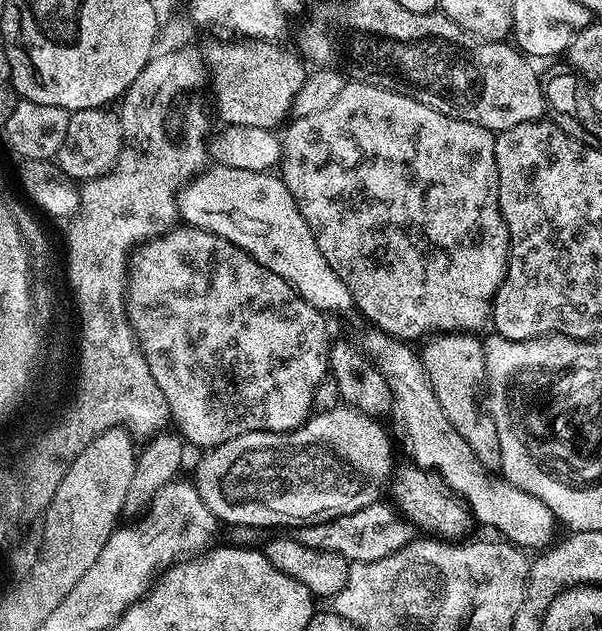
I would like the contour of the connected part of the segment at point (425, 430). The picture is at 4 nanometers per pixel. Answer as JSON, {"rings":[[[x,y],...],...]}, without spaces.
{"rings":[[[385,335],[379,336],[378,357],[376,364],[390,382],[390,390],[394,393],[396,413],[402,416],[402,425],[410,436],[410,449],[414,452],[413,464],[419,469],[437,473],[455,497],[465,502],[470,510],[471,518],[490,529],[495,529],[497,536],[503,541],[517,546],[523,551],[542,551],[555,540],[556,522],[552,511],[540,503],[528,491],[520,491],[511,481],[501,476],[492,476],[491,470],[485,469],[476,459],[472,447],[464,443],[463,437],[456,435],[456,427],[448,423],[448,415],[444,415],[444,407],[436,399],[432,387],[426,378],[421,358],[414,353],[409,344]]]}

